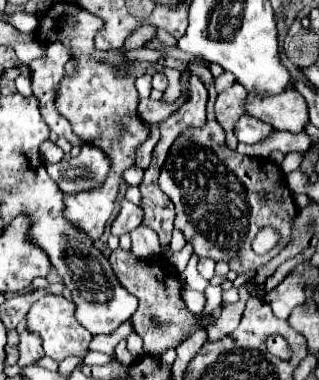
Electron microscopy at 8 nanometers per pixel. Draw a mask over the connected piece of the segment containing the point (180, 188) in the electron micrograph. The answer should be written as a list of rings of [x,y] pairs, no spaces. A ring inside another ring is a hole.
[[[217,120],[187,134],[191,136],[183,134],[177,138],[159,176],[161,190],[169,194],[177,210],[175,228],[183,230],[197,256],[213,258],[215,262],[225,260],[237,274],[263,266],[289,242],[291,220],[297,214],[297,208],[293,212],[293,196],[285,184],[281,168],[277,174],[273,162],[263,166],[259,158],[249,158],[237,150],[229,150],[225,144],[225,132]],[[265,226],[271,226],[279,234],[279,242],[265,256],[257,256],[251,250],[251,242]]]

